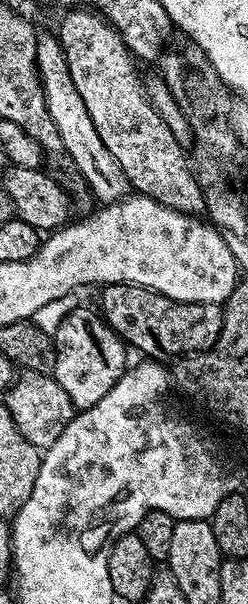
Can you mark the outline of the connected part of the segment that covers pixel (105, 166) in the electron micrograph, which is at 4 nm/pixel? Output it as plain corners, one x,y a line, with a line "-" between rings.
59,38
36,40
36,68
40,74
40,84
46,97
46,105
50,109
50,117
54,125
58,125
58,137
62,137
62,145
72,159
75,170
88,182
89,192
101,200
101,204
118,203
129,194
128,178
122,173
122,165
110,157
110,149
102,145
102,137
98,137
98,129
94,129
94,121
90,121
90,113
86,113
86,101
74,89
74,81
70,81
70,73
66,65
64,51
60,47

